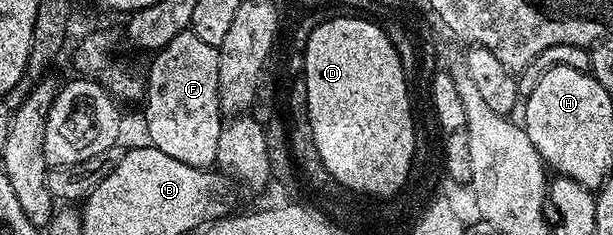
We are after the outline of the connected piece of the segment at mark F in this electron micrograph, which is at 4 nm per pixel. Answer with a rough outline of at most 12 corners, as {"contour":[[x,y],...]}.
{"contour":[[191,30],[145,72],[149,146],[213,168],[218,48]]}

